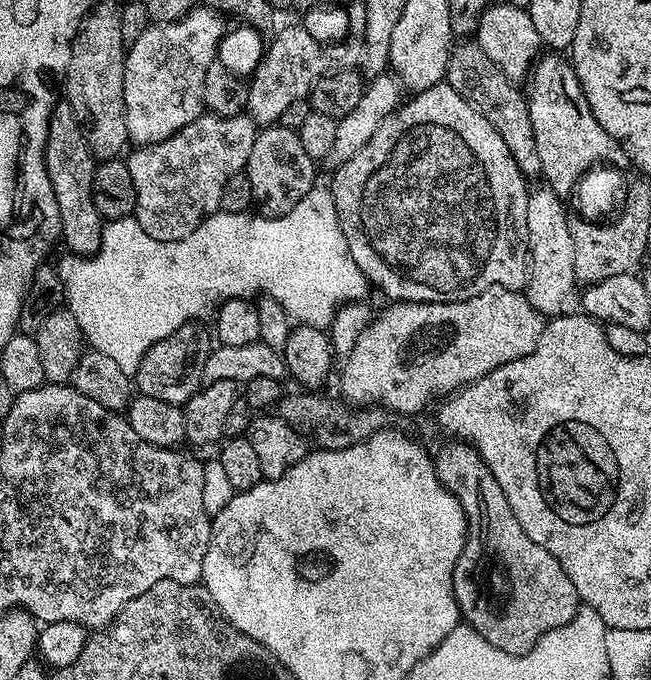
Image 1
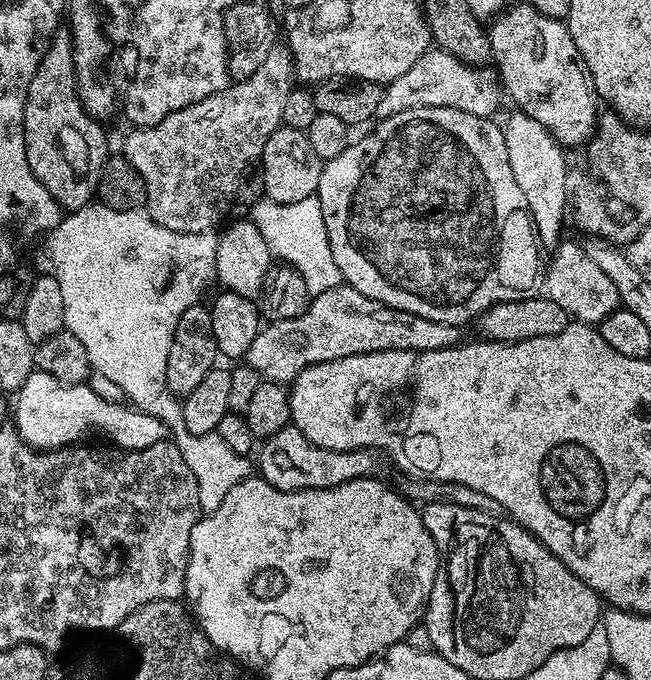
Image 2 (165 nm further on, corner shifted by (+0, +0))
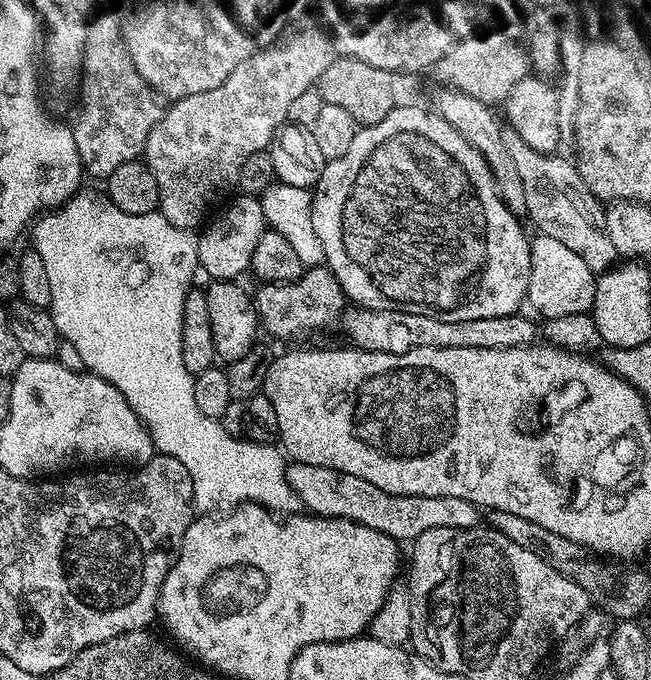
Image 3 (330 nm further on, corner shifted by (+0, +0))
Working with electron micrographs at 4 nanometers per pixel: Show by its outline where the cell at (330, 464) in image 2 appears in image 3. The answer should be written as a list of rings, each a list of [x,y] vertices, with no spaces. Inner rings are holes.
[[[289,463],[286,467],[286,482],[290,482],[290,490],[294,490],[301,505],[311,515],[353,520],[362,526],[370,526],[382,534],[392,536],[397,542],[415,541],[416,537],[421,536],[426,530],[434,530],[438,526],[474,528],[482,520],[481,509],[466,502],[466,498],[386,494],[386,490],[378,490],[378,486],[366,482],[366,478],[357,478],[355,474],[346,474],[342,470],[326,466]]]

